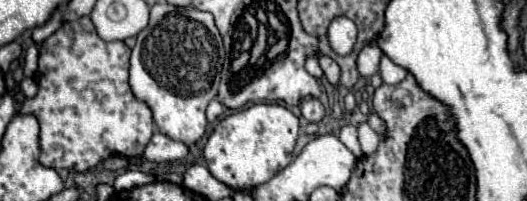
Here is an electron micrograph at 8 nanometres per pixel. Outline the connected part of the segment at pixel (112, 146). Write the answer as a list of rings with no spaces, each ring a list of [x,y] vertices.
[[[80,17],[76,21],[66,21],[52,37],[40,45],[40,63],[38,63],[38,93],[32,99],[26,99],[20,105],[22,113],[32,113],[40,121],[40,143],[42,155],[40,163],[54,169],[74,169],[88,171],[102,163],[110,155],[136,157],[148,145],[154,133],[152,113],[146,103],[138,101],[132,95],[128,85],[128,61],[130,49],[122,41],[106,43],[98,37],[90,17]]]

